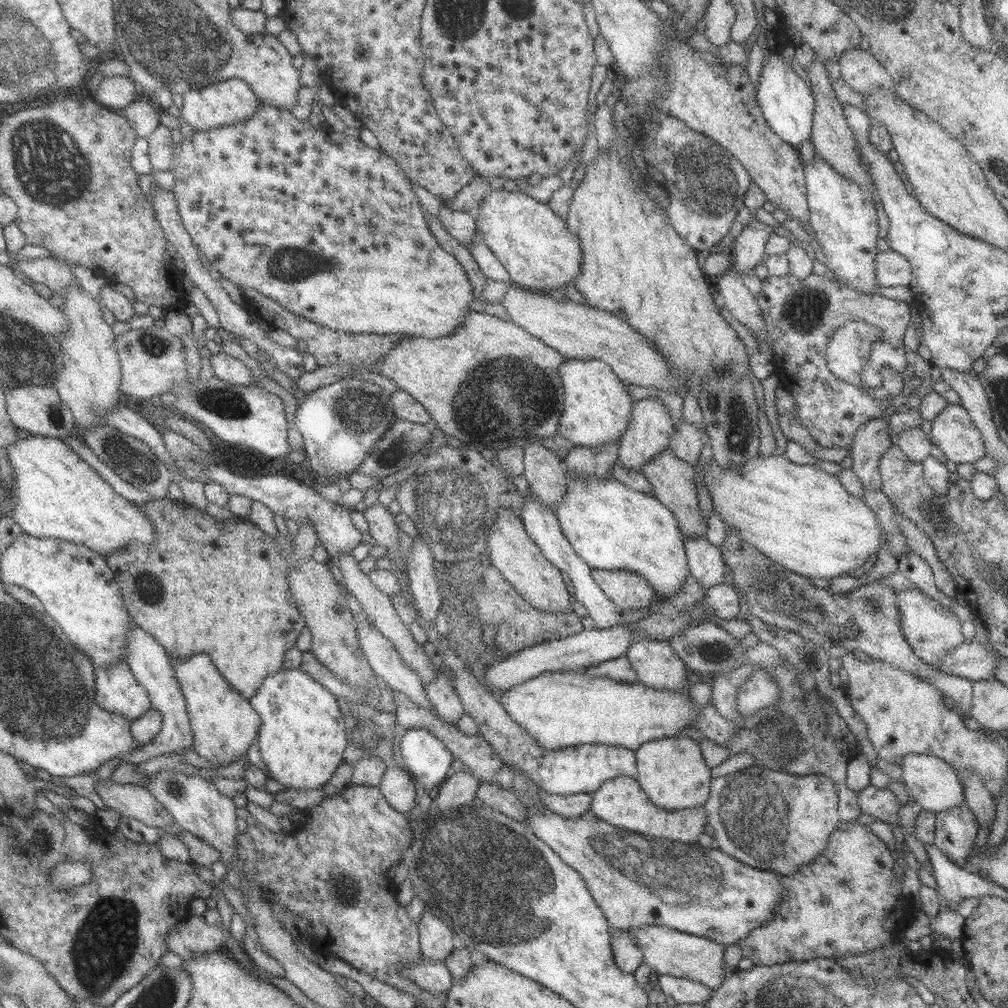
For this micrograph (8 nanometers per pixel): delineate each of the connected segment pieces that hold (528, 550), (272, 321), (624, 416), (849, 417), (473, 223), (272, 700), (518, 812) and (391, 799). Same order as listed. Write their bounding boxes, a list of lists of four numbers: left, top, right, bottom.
[[485,507,572,612],[238,286,408,370],[558,359,633,447],[756,272,916,449],[438,203,477,246],[249,668,347,789],[476,782,530,822],[378,766,416,815]]

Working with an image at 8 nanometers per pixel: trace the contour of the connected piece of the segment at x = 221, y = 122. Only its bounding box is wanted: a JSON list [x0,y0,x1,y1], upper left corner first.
[180,78,260,130]

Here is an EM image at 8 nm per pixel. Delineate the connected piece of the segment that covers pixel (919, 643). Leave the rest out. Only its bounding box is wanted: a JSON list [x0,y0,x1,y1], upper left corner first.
[896,588,966,671]

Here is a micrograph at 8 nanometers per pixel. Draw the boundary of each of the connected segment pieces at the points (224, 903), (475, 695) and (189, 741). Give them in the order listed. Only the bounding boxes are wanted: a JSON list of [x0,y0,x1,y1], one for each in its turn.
[[167,889,233,962],[415,606,639,795],[98,622,194,780]]

